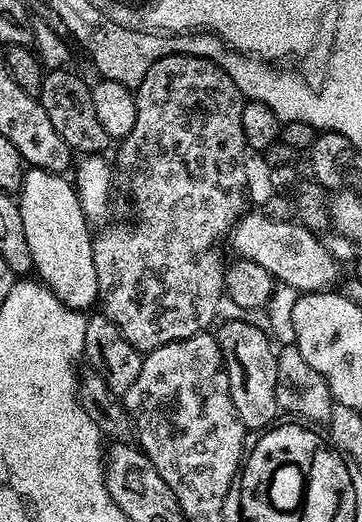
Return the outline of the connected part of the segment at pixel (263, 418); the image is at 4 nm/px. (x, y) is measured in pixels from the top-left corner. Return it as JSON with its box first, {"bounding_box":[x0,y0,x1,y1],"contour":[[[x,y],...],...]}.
{"bounding_box":[216,319,280,433],"contour":[[[230,319],[216,331],[222,360],[226,363],[232,405],[236,405],[236,413],[240,413],[240,421],[250,433],[271,426],[280,415],[276,401],[276,347],[271,336],[263,328],[262,331],[246,319]]]}

